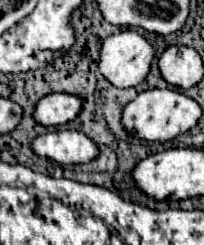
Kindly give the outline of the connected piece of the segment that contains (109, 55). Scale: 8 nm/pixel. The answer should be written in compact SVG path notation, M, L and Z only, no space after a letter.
M126 29L102 43L98 71L116 87L140 85L152 65L154 47L136 31Z

